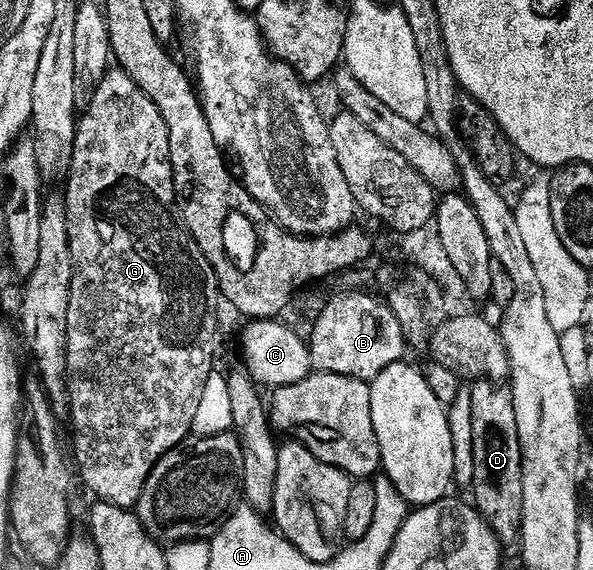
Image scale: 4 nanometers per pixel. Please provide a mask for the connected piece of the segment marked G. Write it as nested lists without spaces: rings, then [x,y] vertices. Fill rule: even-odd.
[[[123,70],[109,71],[99,85],[100,97],[92,108],[92,121],[88,124],[88,137],[84,134],[76,138],[76,159],[74,177],[76,189],[72,200],[76,203],[76,213],[70,219],[70,243],[72,258],[76,261],[76,273],[72,279],[70,294],[70,314],[68,315],[68,366],[92,388],[73,387],[70,392],[70,421],[84,435],[84,440],[76,444],[74,464],[79,479],[96,495],[97,501],[113,504],[119,508],[135,509],[144,497],[152,472],[161,463],[167,452],[172,452],[188,435],[194,432],[194,414],[198,414],[198,402],[206,390],[206,382],[214,374],[212,359],[216,356],[216,327],[220,324],[220,304],[222,293],[214,266],[202,254],[198,242],[184,225],[177,204],[176,179],[172,169],[170,150],[170,130],[150,97],[132,81]]]

